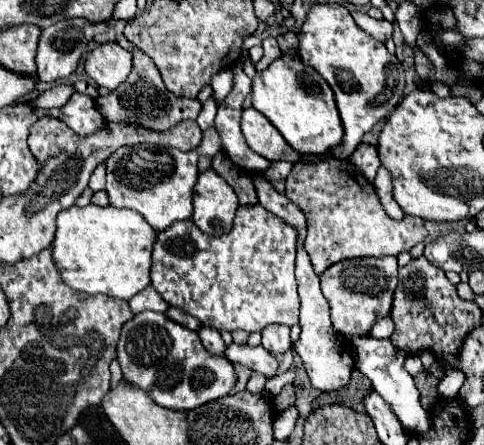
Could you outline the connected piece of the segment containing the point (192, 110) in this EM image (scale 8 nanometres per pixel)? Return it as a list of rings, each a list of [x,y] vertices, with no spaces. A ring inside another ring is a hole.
[[[126,39],[120,45],[132,53],[132,71],[118,89],[114,89],[106,97],[98,97],[96,103],[106,121],[118,125],[144,125],[152,131],[166,131],[172,129],[172,125],[178,125],[180,121],[198,117],[202,105],[196,99],[184,99],[184,97],[176,97],[174,93],[168,93],[168,89],[164,89],[162,85],[160,71],[156,69],[156,65],[152,65],[152,59],[146,53],[134,49],[134,45]]]

